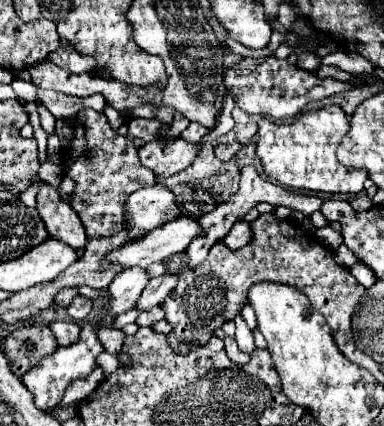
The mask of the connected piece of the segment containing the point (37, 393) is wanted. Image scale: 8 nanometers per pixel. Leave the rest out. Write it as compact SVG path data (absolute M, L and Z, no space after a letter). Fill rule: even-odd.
M90 322L90 324L84 324L82 326L82 332L80 332L80 338L76 344L70 344L70 346L64 346L64 348L58 348L54 354L46 356L44 360L40 360L34 368L30 368L20 380L22 384L32 392L34 396L34 404L38 410L52 410L60 404L62 400L62 394L66 390L66 386L74 380L74 378L86 378L94 368L96 368L96 356L100 352L104 352L104 346L100 344L96 332L98 332L98 324L96 322Z

